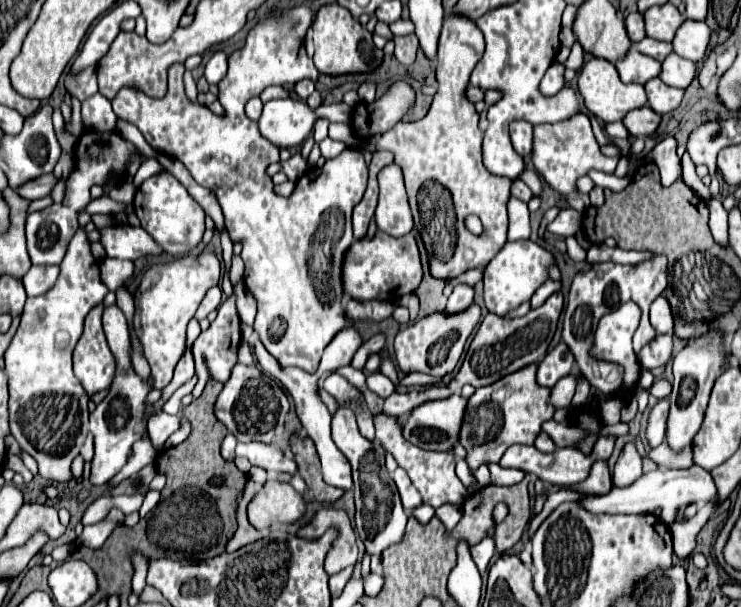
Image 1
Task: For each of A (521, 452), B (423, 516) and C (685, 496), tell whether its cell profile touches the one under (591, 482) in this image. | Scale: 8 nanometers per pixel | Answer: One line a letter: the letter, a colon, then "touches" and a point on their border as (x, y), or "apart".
A: touches (577, 482)
B: apart
C: touches (601, 494)

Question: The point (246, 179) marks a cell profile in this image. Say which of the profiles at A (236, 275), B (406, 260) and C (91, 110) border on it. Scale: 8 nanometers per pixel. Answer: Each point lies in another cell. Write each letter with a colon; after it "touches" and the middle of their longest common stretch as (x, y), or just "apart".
A: touches (244, 266)
B: touches (341, 268)
C: touches (113, 109)

